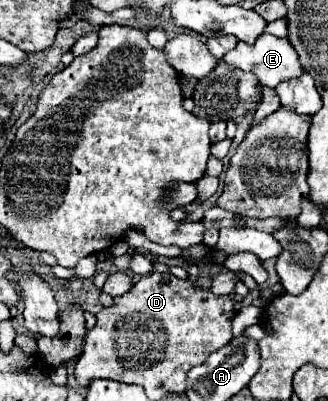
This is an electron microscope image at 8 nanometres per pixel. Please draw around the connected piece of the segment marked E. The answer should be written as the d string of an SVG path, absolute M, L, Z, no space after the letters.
M260 34L254 44L238 42L224 60L244 72L254 72L260 84L270 88L304 74L288 38L276 38L270 34Z

